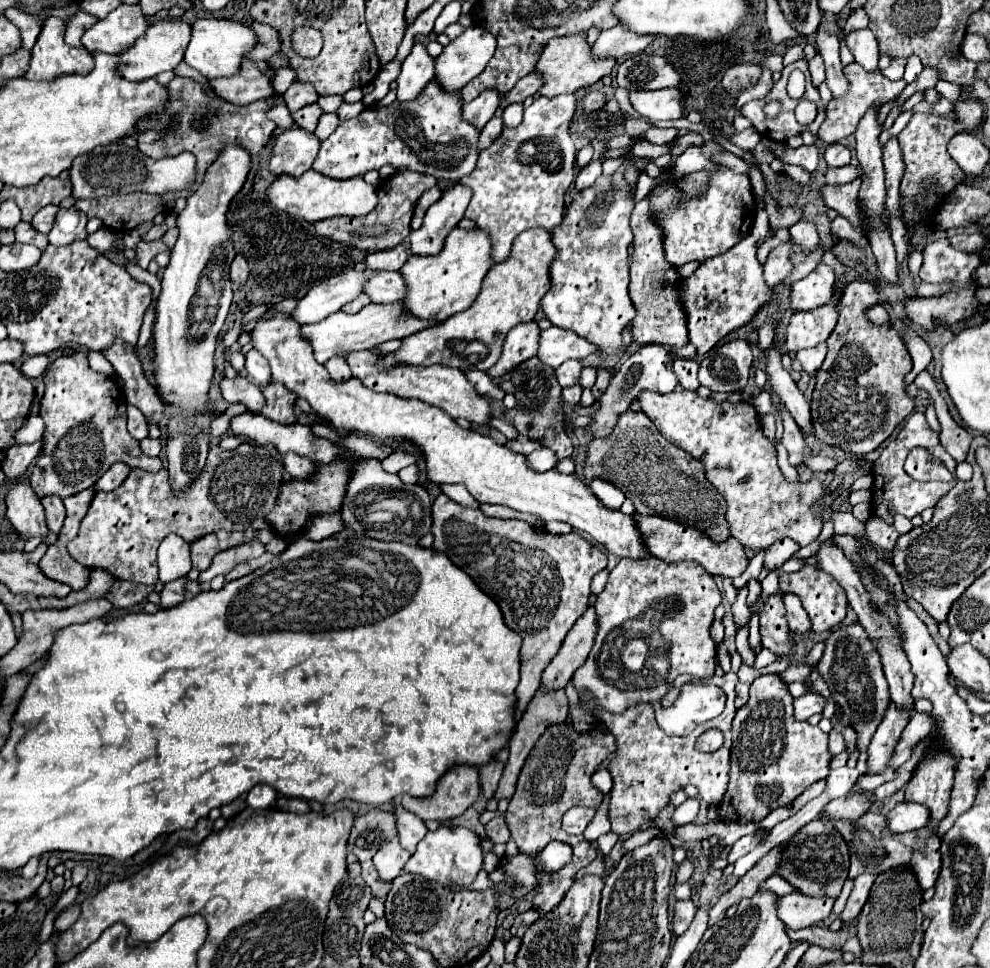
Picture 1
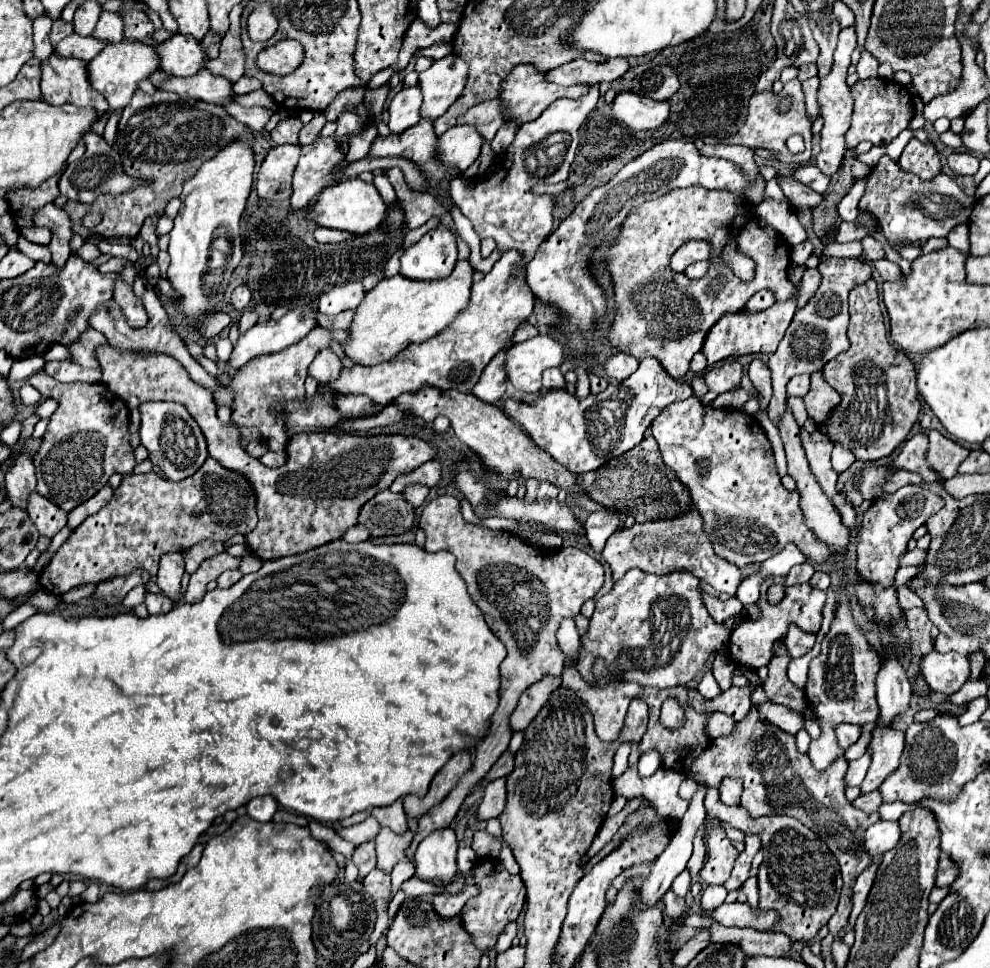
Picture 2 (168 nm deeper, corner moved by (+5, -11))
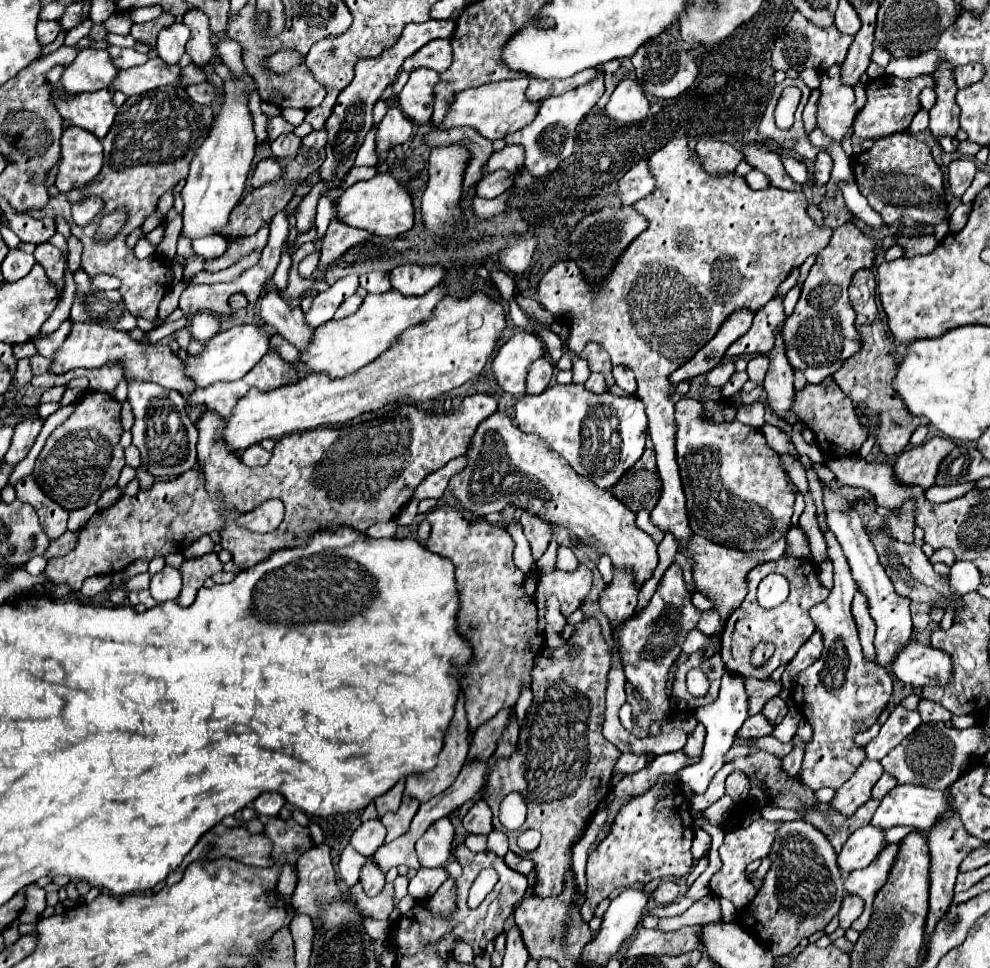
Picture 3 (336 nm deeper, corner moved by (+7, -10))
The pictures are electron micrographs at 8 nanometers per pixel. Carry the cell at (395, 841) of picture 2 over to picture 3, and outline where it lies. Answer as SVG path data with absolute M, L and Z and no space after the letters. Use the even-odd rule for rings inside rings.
M411 800L409 804L401 804L401 808L395 814L385 814L381 818L383 826L387 828L385 842L391 842L391 840L395 840L395 838L399 838L399 836L403 836L407 832L417 808L419 808L419 802Z

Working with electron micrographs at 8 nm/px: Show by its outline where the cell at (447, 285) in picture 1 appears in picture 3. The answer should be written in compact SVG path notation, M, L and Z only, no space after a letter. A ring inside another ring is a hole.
M437 284L423 296L403 296L393 288L383 294L367 294L355 314L315 328L311 346L301 354L301 362L295 362L299 378L305 378L309 372L327 372L331 378L343 378L371 364L371 360L379 358L387 348L391 348L391 344L395 344L395 340L399 340L407 328L429 320L431 312L435 312L435 306L445 298L445 294L445 284Z

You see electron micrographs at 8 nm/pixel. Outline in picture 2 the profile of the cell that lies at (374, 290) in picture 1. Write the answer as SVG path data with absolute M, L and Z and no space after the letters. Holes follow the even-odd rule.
M359 281L341 285L341 287L333 287L329 293L323 293L319 297L319 313L337 315L347 309L357 309L363 295L365 295L365 291Z

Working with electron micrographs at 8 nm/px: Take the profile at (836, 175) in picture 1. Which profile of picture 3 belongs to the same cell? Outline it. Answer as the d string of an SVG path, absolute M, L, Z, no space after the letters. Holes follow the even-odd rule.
M781 156L781 162L783 162L787 174L789 174L795 182L799 182L799 184L807 184L807 182L811 180L805 162L801 162L801 160L793 158L793 156Z

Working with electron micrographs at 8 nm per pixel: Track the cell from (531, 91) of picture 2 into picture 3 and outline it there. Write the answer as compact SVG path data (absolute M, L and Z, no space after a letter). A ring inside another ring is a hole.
M519 78L519 80L491 82L491 84L483 84L479 88L463 90L455 96L451 110L439 128L473 126L481 136L485 136L489 140L505 138L507 134L513 134L513 132L521 130L523 126L531 124L531 120L535 120L535 116L537 116L539 104L531 104L531 100L527 100L527 96L525 96L527 86L529 86L529 80Z

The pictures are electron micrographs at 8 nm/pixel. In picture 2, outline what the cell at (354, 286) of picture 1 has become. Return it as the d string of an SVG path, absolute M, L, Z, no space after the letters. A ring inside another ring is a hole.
M309 305L289 311L279 321L269 319L265 323L257 323L233 343L231 359L227 361L227 365L231 369L241 369L247 361L259 355L277 353L293 345L295 341L305 337L311 329L315 329L315 321Z

